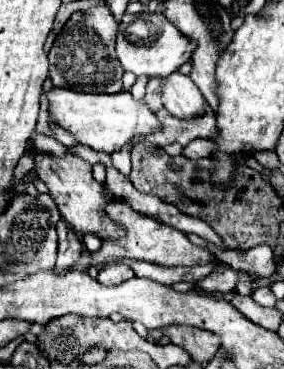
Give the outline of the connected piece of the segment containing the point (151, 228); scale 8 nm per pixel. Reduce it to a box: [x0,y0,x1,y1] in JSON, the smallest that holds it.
[91,200,217,266]

